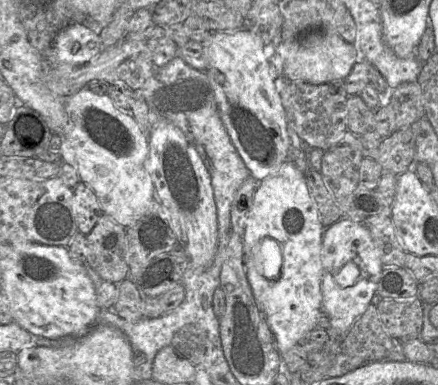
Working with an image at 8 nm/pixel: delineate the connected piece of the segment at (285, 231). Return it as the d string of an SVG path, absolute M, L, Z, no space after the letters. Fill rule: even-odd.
M286 161L272 175L258 183L243 233L244 263L253 294L270 325L278 350L286 353L310 332L322 309L322 239L324 227L305 176ZM265 238L272 238L282 251L282 268L276 279L267 279L257 269L255 256Z

